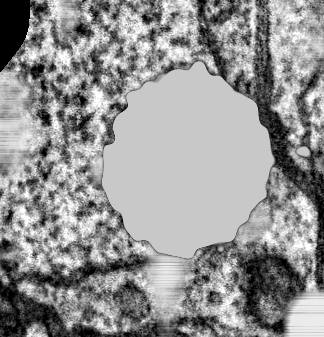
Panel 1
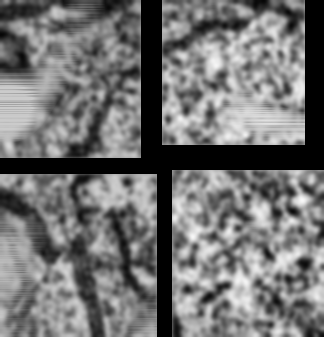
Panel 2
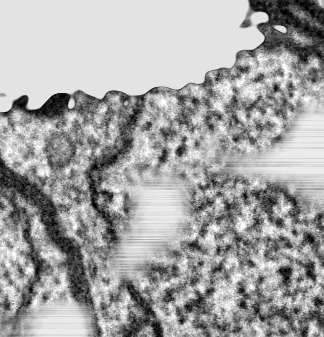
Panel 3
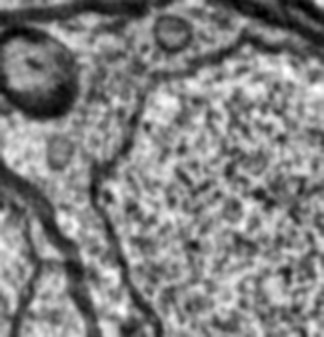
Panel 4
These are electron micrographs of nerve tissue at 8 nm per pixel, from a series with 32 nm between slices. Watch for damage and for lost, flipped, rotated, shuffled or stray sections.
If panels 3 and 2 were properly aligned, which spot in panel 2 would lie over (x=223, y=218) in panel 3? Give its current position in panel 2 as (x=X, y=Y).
(x=242, y=210)

